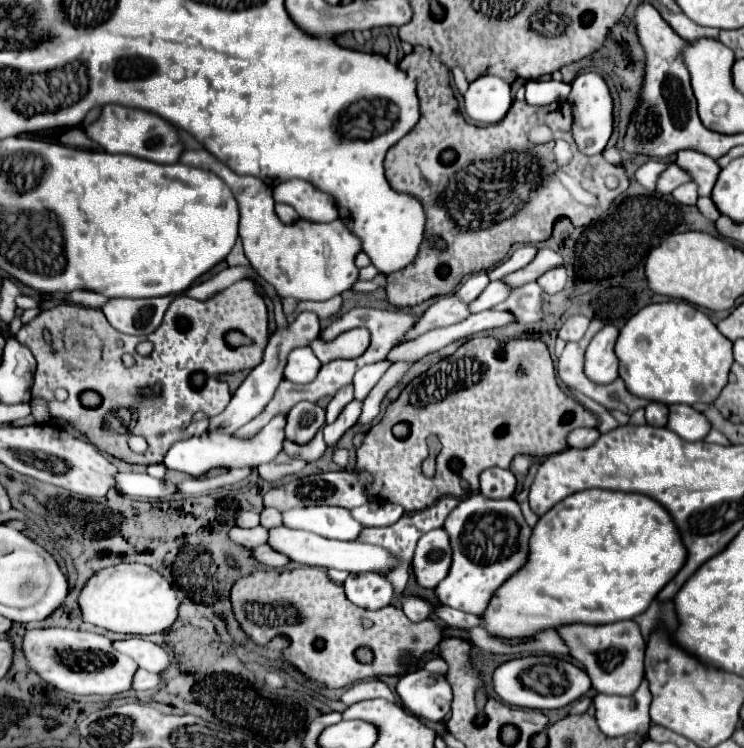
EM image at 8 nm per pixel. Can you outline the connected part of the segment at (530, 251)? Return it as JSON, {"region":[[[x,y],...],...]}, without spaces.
{"region":[[[532,244],[520,246],[506,262],[498,264],[492,272],[488,272],[488,278],[490,278],[490,280],[500,280],[502,276],[506,276],[506,274],[510,274],[510,272],[516,272],[516,270],[524,268],[526,264],[532,262],[532,258],[536,256],[536,252],[538,252],[538,250],[536,250],[536,246],[532,246]]]}

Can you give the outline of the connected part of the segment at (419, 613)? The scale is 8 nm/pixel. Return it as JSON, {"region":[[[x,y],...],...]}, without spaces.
{"region":[[[402,596],[402,610],[404,610],[404,614],[406,614],[408,620],[422,622],[432,612],[432,606],[426,600],[422,600],[422,598]]]}

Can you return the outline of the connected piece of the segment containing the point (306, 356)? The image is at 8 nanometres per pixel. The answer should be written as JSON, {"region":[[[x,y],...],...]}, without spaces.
{"region":[[[296,348],[288,354],[288,364],[284,370],[284,378],[296,384],[308,384],[316,378],[320,370],[320,362],[310,348]]]}

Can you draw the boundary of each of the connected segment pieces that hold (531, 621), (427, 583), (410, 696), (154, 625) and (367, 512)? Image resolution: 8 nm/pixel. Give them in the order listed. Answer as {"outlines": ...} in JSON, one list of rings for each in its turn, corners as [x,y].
{"outlines":[[[[582,490],[578,494],[572,494],[568,498],[564,498],[562,502],[558,502],[554,508],[550,508],[544,516],[540,516],[538,524],[532,528],[532,536],[530,536],[530,556],[528,562],[524,564],[524,568],[520,568],[518,572],[514,572],[514,576],[510,576],[510,580],[506,580],[506,584],[502,584],[498,588],[498,592],[492,596],[488,608],[484,614],[476,616],[476,614],[466,614],[454,608],[446,608],[440,606],[436,610],[436,616],[442,620],[442,628],[454,628],[454,630],[470,630],[476,626],[482,626],[484,630],[488,630],[492,636],[502,638],[502,640],[526,640],[526,638],[534,638],[536,634],[544,632],[544,630],[556,630],[562,628],[566,624],[610,624],[610,622],[620,622],[620,620],[632,620],[634,616],[642,614],[648,604],[652,602],[652,598],[664,588],[666,582],[670,582],[676,572],[682,568],[686,560],[686,548],[680,540],[680,534],[670,518],[670,514],[652,498],[644,496],[644,494],[624,494],[624,492],[612,492],[612,490]]],[[[444,528],[430,530],[426,532],[416,546],[414,560],[412,560],[412,570],[416,576],[416,582],[422,588],[434,588],[450,568],[450,544],[448,544],[448,534]]],[[[426,670],[406,672],[396,686],[396,694],[400,698],[400,704],[418,718],[424,718],[430,722],[440,722],[440,716],[446,716],[450,712],[452,690],[450,690],[450,684],[446,682],[446,678],[442,674],[430,674]]],[[[118,564],[118,566],[108,566],[98,572],[94,572],[92,578],[86,580],[86,584],[80,590],[78,596],[78,606],[82,610],[82,622],[94,624],[98,628],[110,630],[110,632],[120,632],[120,634],[158,634],[164,632],[166,628],[172,626],[176,620],[176,610],[180,606],[178,594],[172,588],[168,580],[164,580],[156,570],[144,564]]],[[[364,504],[352,510],[352,516],[364,526],[390,526],[404,510],[398,504]]]]}

